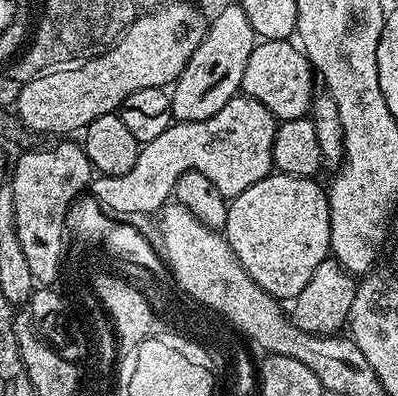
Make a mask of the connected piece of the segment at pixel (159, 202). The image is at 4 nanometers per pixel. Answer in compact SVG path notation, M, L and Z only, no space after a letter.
M242 93L237 94L227 102L225 109L217 109L217 113L213 113L213 117L205 121L172 122L171 127L165 129L165 133L153 137L153 141L140 146L137 162L134 163L133 169L129 169L129 173L124 175L96 174L92 178L89 195L95 198L102 208L111 213L116 211L119 215L151 215L156 210L156 214L174 196L177 177L181 177L181 173L190 171L205 173L205 177L209 177L209 181L213 181L213 185L217 185L217 189L221 189L221 193L225 196L240 195L245 193L245 189L249 189L249 185L272 174L271 146L275 140L276 126L275 115L269 113L269 109L261 105L261 101L250 99Z

